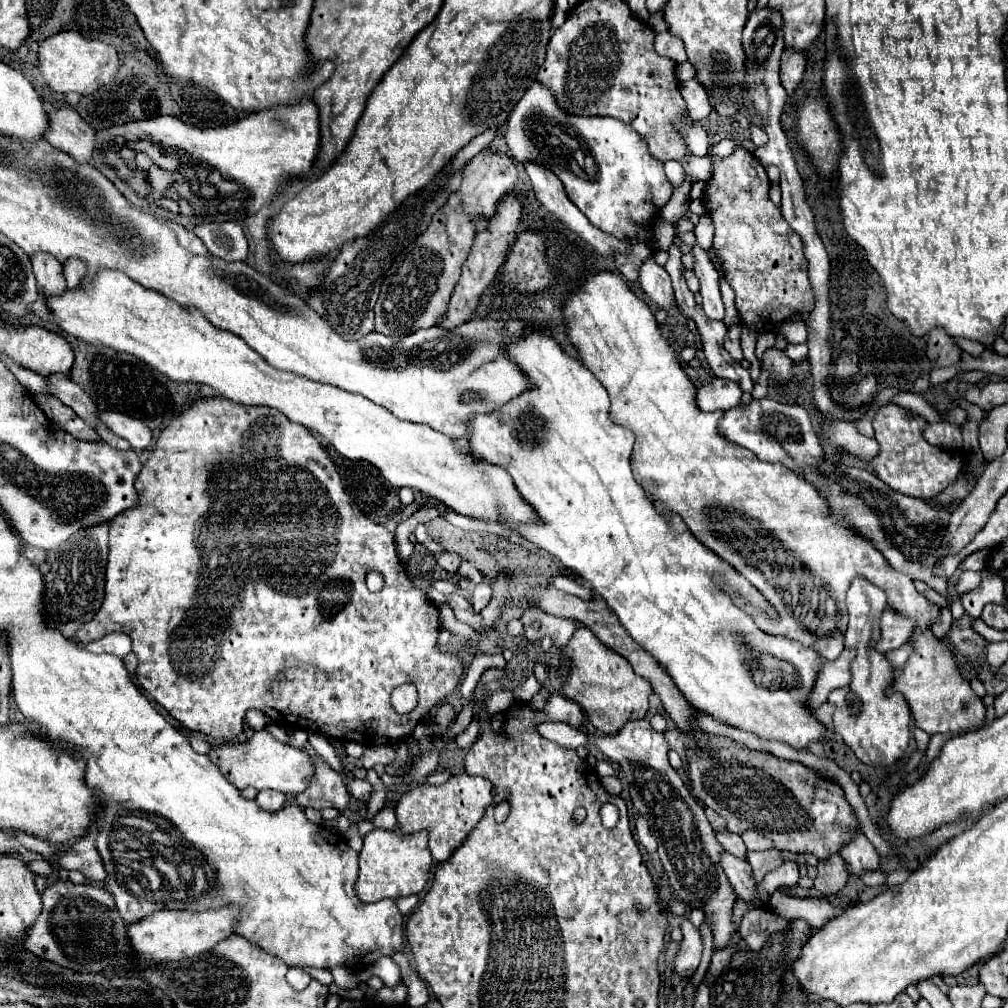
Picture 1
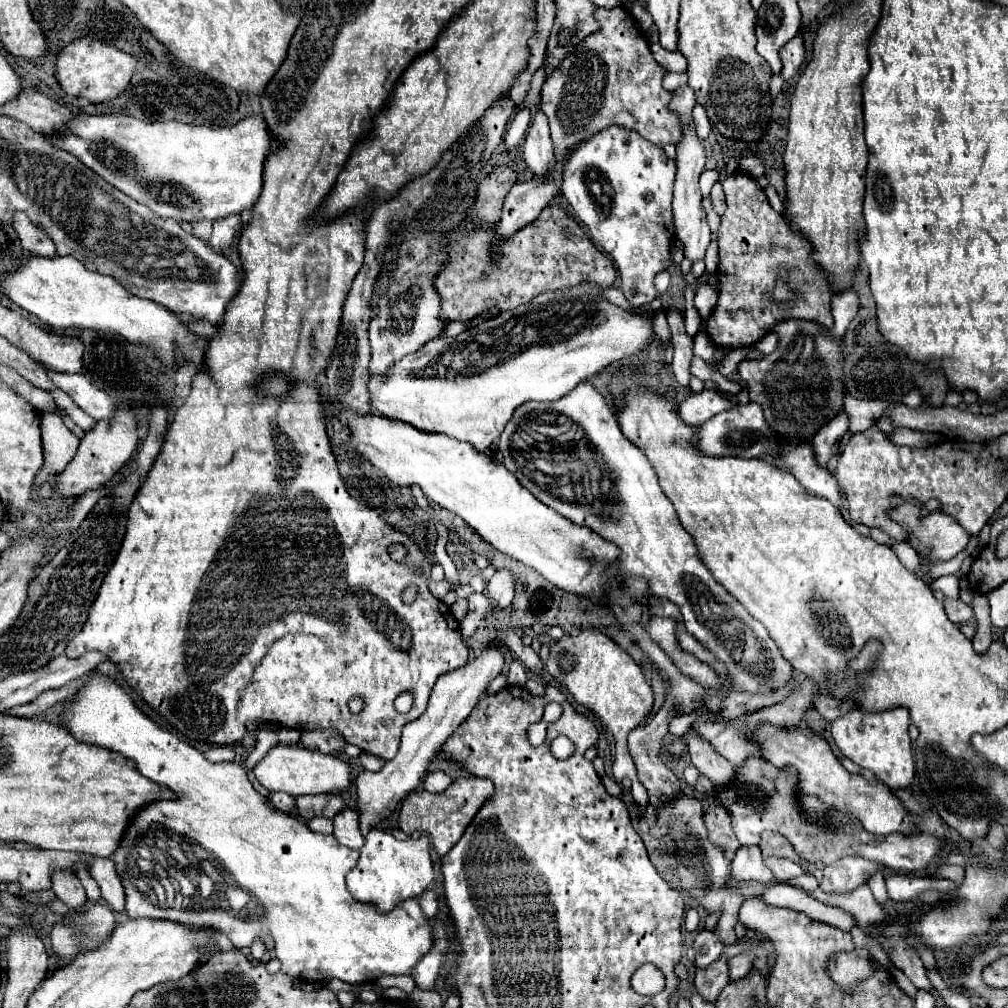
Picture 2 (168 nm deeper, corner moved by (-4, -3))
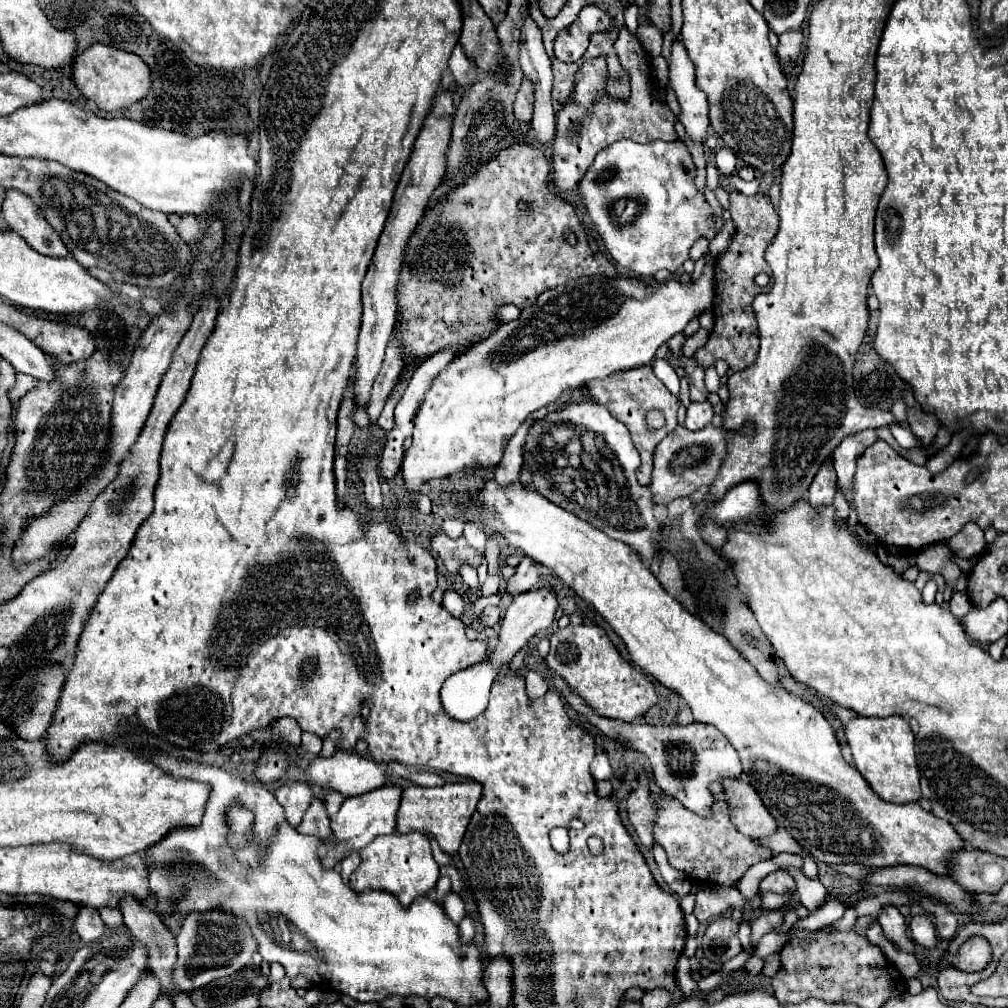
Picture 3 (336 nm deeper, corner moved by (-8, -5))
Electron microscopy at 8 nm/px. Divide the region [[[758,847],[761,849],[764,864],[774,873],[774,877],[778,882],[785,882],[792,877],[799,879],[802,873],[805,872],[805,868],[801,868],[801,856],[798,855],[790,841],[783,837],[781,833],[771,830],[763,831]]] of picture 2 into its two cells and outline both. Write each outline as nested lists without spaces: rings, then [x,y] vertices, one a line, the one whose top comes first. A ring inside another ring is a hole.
[[[763,831],[758,847],[761,849],[762,858],[786,858],[801,864],[801,856],[795,851],[790,841],[779,832]]]
[[[764,858],[764,864],[774,873],[778,882],[785,882],[792,877],[799,879],[805,872],[805,868],[801,868],[801,864],[786,858]]]

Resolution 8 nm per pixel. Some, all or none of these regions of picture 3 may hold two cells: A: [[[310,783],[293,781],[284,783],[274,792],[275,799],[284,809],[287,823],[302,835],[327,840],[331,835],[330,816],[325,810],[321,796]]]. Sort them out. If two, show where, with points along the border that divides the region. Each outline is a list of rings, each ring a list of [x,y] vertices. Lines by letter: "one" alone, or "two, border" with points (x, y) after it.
A: two, border (318, 796), (306, 808), (296, 827)

